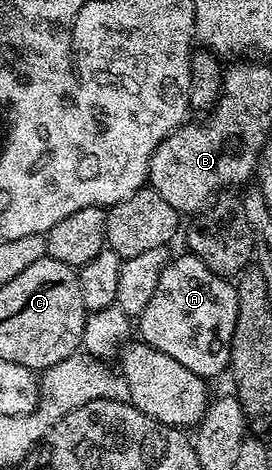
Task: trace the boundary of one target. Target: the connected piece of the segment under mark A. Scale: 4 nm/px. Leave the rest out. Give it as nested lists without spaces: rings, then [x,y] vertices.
[[[185,253],[171,258],[166,268],[160,273],[160,281],[156,293],[148,301],[148,305],[136,319],[136,331],[141,342],[152,349],[160,349],[160,353],[168,353],[168,357],[180,361],[184,369],[192,369],[192,373],[203,379],[213,380],[213,375],[225,372],[230,365],[230,346],[232,333],[236,333],[236,313],[238,312],[238,289],[229,278],[212,273],[204,261],[200,261],[192,253]]]

